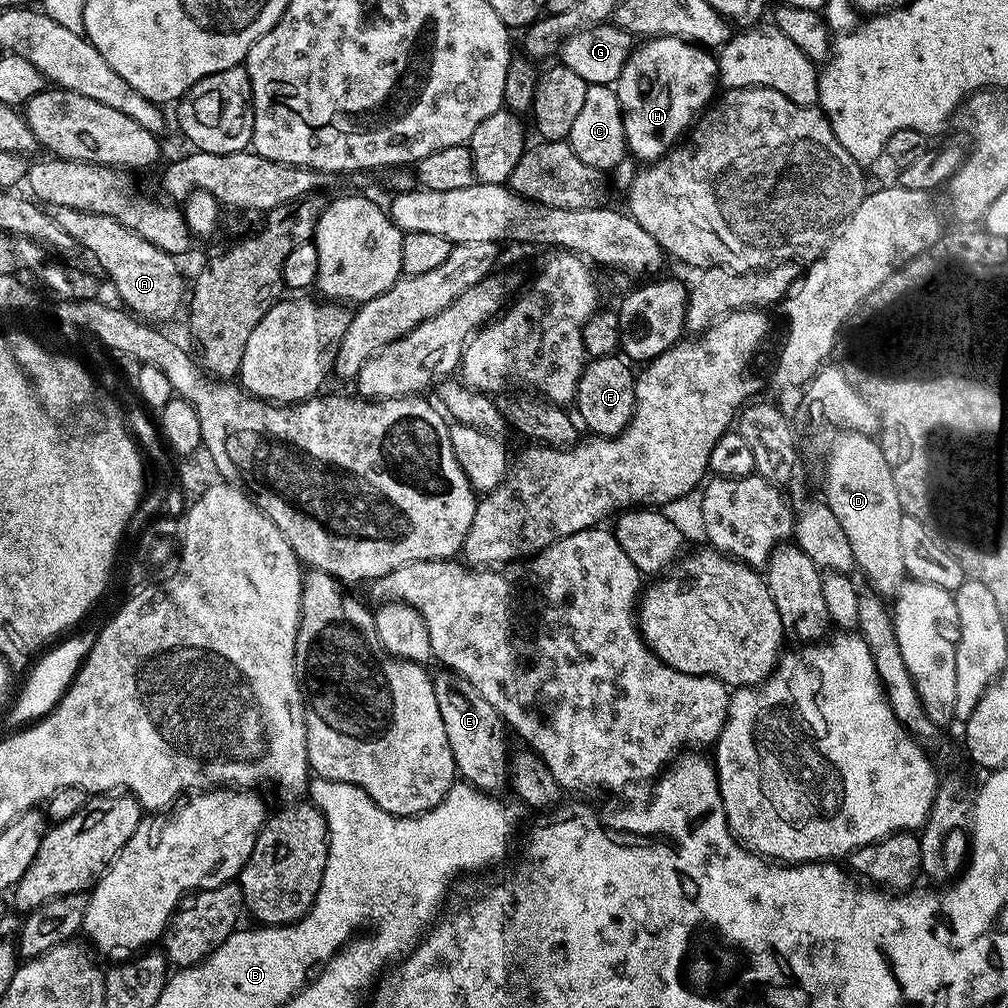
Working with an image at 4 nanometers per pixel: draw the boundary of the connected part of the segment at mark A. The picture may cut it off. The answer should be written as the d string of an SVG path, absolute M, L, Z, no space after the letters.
M58 203L43 205L44 213L52 218L62 230L70 234L74 242L82 242L83 246L98 260L114 284L120 301L130 312L141 319L163 324L172 319L186 300L186 280L171 253L154 246L136 231L122 226L109 215L96 212L84 212L77 208L59 206Z

